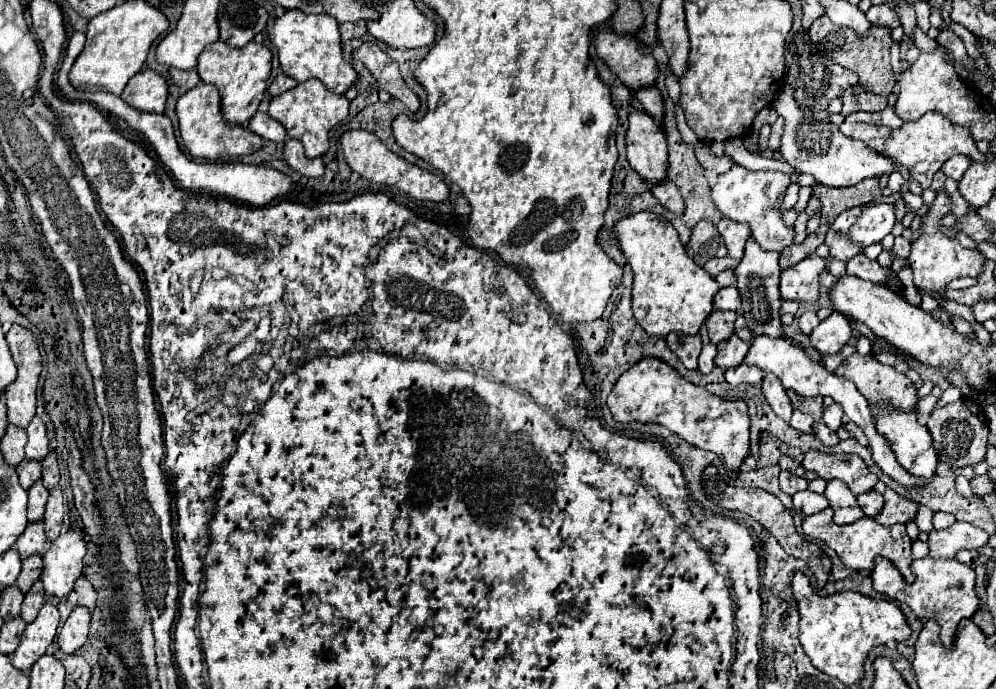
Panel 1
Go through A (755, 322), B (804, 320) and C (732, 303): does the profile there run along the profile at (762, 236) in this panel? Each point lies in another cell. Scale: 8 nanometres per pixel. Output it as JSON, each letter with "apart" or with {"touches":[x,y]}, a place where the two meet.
{"A":{"touches":[761,247]},"B":"apart","C":"apart"}

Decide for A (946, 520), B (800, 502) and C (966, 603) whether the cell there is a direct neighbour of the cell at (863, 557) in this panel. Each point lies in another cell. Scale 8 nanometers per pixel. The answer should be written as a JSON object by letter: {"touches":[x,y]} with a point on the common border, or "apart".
{"A":"apart","B":{"touches":[818,512]},"C":{"touches":[913,572]}}

